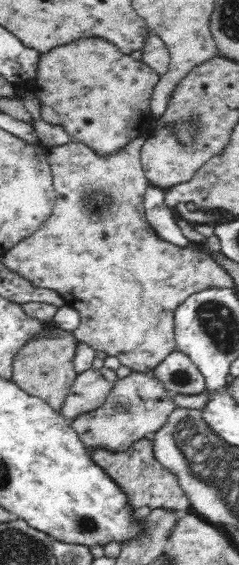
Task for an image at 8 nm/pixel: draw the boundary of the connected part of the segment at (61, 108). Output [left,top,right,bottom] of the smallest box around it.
[34,36,160,156]

